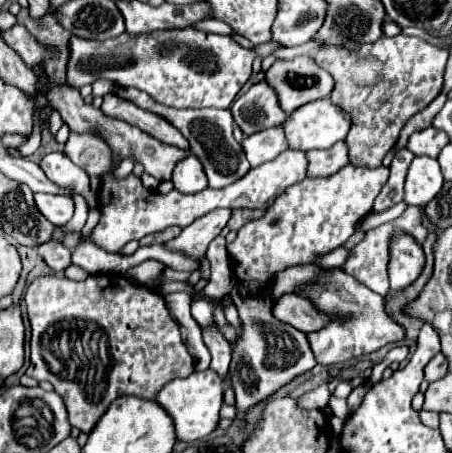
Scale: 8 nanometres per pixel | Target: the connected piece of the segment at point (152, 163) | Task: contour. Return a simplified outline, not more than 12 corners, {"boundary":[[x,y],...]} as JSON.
{"boundary":[[76,88],[48,90],[70,132],[102,138],[120,160],[170,180],[190,154],[84,104]]}

